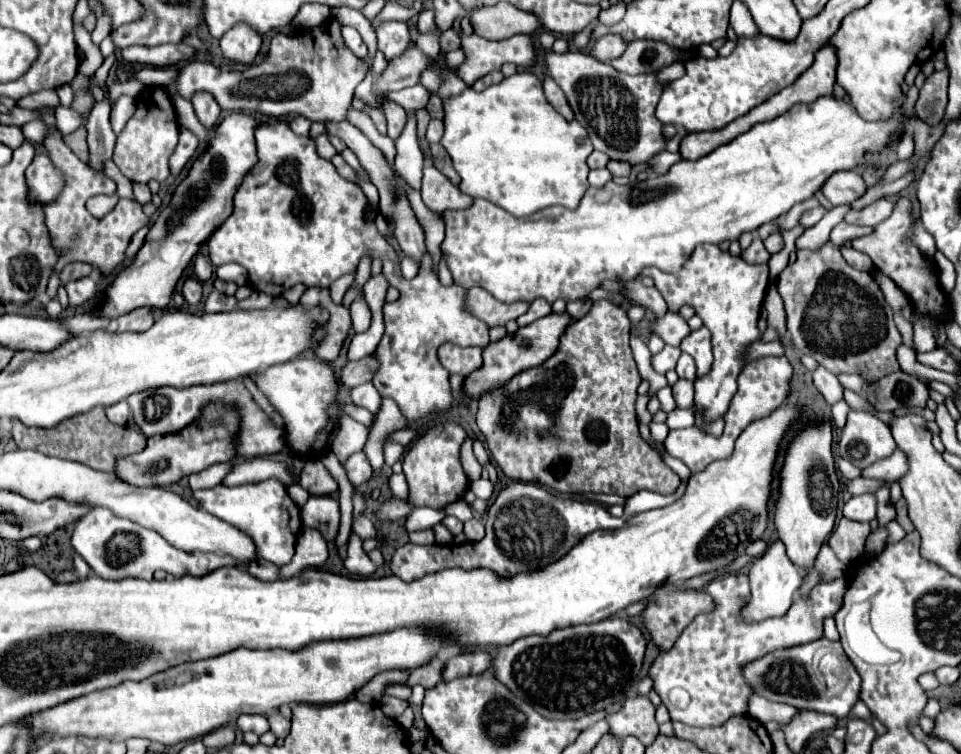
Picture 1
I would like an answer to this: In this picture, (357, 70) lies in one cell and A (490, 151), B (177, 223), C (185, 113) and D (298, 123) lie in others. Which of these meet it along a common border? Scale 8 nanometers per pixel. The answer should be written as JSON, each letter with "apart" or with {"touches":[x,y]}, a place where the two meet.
{"A":"apart","B":{"touches":[240,111]},"C":{"touches":[182,96]},"D":{"touches":[300,115]}}

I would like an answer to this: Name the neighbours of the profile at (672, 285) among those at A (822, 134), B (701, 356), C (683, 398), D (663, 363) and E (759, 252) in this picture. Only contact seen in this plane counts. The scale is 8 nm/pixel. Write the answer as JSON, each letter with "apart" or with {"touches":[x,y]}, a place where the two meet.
{"A":{"touches":[680,265]},"B":{"touches":[711,349]},"C":{"touches":[694,392]},"D":"apart","E":{"touches":[751,263]}}

